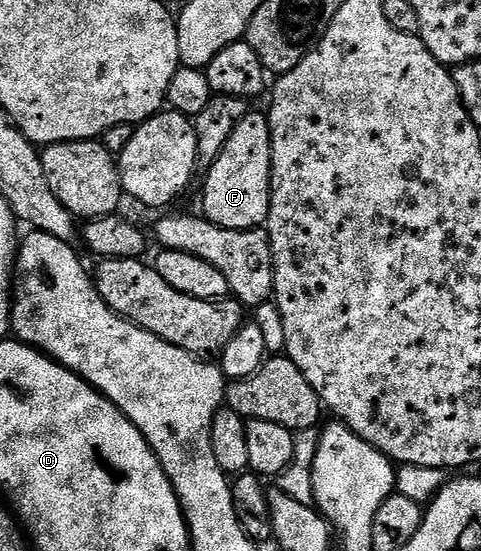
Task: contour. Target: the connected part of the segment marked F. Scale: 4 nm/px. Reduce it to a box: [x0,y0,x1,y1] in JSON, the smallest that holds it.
[202,112,270,230]

